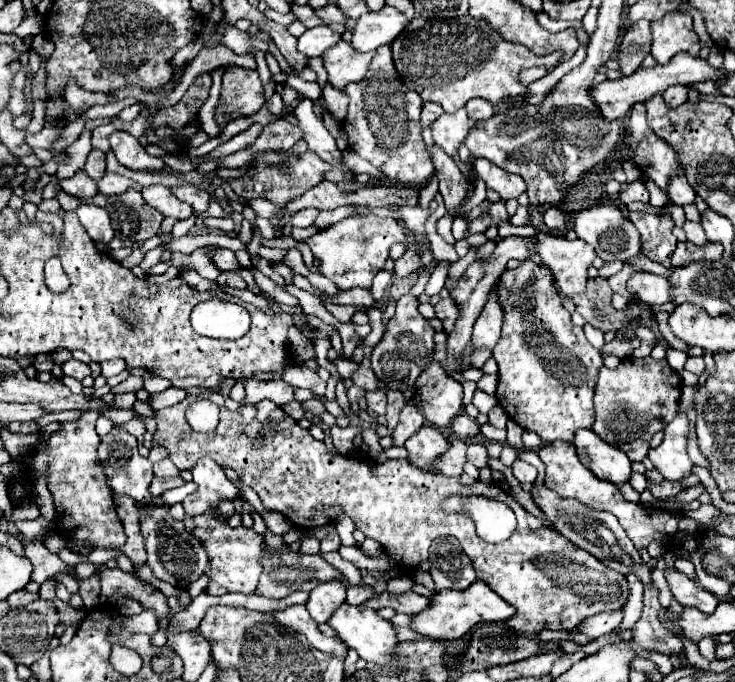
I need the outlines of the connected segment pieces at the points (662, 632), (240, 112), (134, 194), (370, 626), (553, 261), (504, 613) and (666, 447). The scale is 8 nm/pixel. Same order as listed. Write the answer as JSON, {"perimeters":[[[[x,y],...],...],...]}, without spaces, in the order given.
{"perimeters":[[[[645,588],[643,614],[633,628],[633,640],[643,648],[651,648],[651,650],[657,648],[657,652],[663,652],[663,654],[673,654],[673,652],[685,654],[683,642],[677,636],[673,636],[673,632],[667,632],[667,628],[661,626],[657,618],[659,610],[661,610],[659,590]]],[[[241,66],[225,68],[221,96],[215,108],[215,122],[219,128],[233,118],[257,112],[263,104],[263,84],[255,70],[245,70]]],[[[129,188],[125,194],[109,196],[105,210],[109,212],[111,226],[117,238],[129,238],[133,242],[145,242],[153,238],[163,222],[163,214],[149,208],[139,190]]],[[[343,602],[327,620],[327,624],[339,634],[339,638],[353,648],[359,658],[367,660],[367,662],[375,662],[375,664],[387,664],[393,660],[393,648],[399,644],[395,638],[395,630],[391,626],[389,620],[383,620],[377,610],[367,608],[365,604],[359,606],[351,606],[347,602]]],[[[543,230],[535,234],[535,242],[537,254],[551,268],[555,280],[559,282],[559,288],[569,298],[573,298],[573,292],[581,292],[589,280],[587,268],[597,256],[593,252],[593,246],[585,244],[579,238],[567,240],[565,236],[553,236]]],[[[477,580],[467,590],[441,590],[431,596],[429,608],[411,616],[411,630],[435,640],[459,640],[479,622],[505,622],[515,614],[515,608],[501,600],[485,582]]],[[[685,386],[683,388],[683,412],[675,416],[675,420],[665,428],[665,440],[657,446],[649,450],[649,460],[653,462],[653,466],[663,474],[665,480],[677,482],[683,480],[691,474],[693,462],[687,456],[687,434],[689,434],[689,422],[685,416],[685,410],[689,404],[693,404],[693,396],[695,396],[695,388]]]]}

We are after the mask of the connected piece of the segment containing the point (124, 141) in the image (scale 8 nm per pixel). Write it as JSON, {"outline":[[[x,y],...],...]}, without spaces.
{"outline":[[[115,130],[109,136],[109,142],[111,142],[111,150],[115,152],[117,160],[131,170],[153,170],[153,168],[165,166],[161,158],[147,154],[143,144],[135,136],[131,136],[129,132]]]}

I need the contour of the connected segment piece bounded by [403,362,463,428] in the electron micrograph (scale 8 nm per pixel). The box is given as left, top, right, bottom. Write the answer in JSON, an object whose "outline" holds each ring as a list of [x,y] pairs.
{"outline":[[[433,362],[413,386],[405,392],[405,402],[419,408],[425,420],[433,426],[449,426],[453,416],[463,408],[463,388],[461,384],[447,376],[441,368],[437,370],[437,362]]]}

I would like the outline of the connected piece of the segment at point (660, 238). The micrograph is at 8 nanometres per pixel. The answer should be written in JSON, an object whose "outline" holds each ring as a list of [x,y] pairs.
{"outline":[[[631,212],[629,220],[641,230],[641,252],[653,262],[671,268],[671,254],[677,238],[671,234],[673,220],[649,212]]]}

